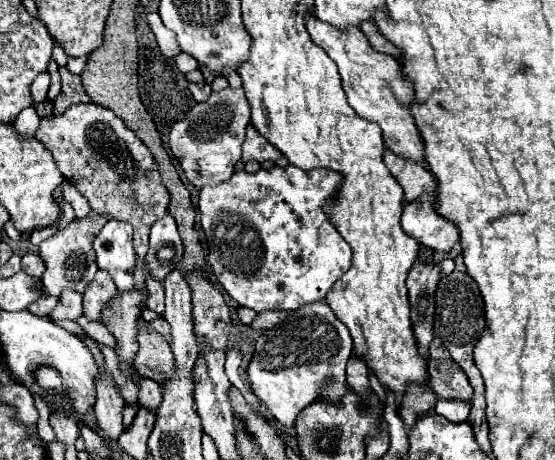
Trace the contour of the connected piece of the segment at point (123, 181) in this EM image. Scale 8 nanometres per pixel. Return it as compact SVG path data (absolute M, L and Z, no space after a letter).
M76 103L66 113L52 117L50 125L40 125L36 139L50 149L62 175L88 199L94 213L114 215L114 219L134 227L134 249L138 255L136 285L146 289L142 269L148 253L150 225L166 215L170 201L148 147L120 117L96 103Z

